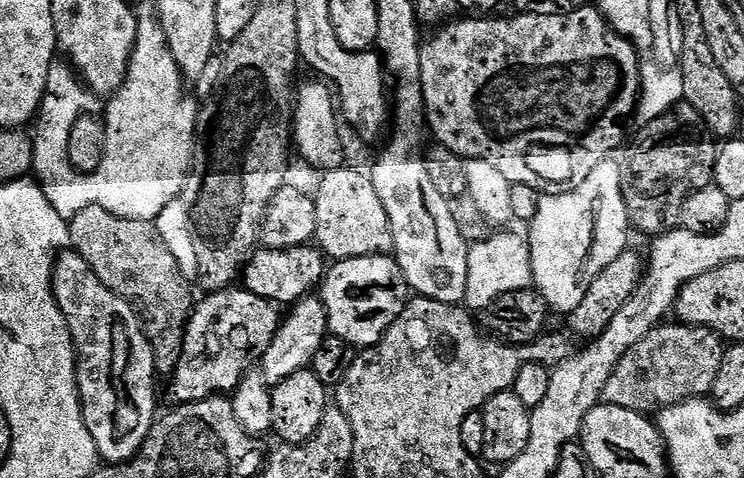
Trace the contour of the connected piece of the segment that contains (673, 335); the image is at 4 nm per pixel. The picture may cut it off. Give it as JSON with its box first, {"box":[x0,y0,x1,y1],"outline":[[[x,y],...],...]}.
{"box":[603,323,725,414],"outline":[[[668,323],[650,330],[650,334],[618,362],[614,374],[610,374],[610,382],[604,387],[603,403],[622,406],[622,410],[656,414],[661,408],[699,400],[711,393],[714,378],[718,378],[718,370],[722,367],[725,341],[711,327]]]}

